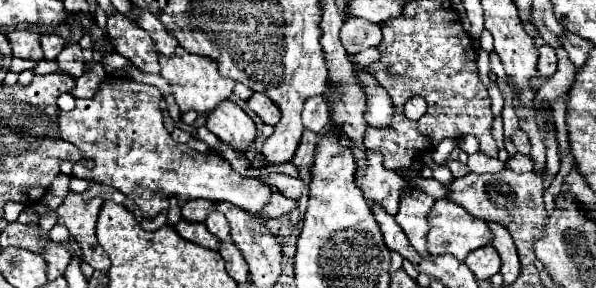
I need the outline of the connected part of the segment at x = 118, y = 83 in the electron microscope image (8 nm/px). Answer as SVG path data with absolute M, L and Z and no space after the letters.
M106 77L92 99L76 99L76 107L68 113L60 113L60 137L68 143L74 143L94 167L88 169L86 161L74 163L74 175L82 179L92 179L104 185L112 185L122 191L128 199L132 199L146 219L154 219L158 213L168 211L170 205L184 207L184 203L192 199L210 199L210 201L230 201L248 213L262 217L262 209L270 203L272 189L260 179L244 177L232 169L232 165L214 151L198 153L184 143L176 143L170 133L162 125L162 111L158 103L162 101L162 93L154 85L136 83L118 77Z

